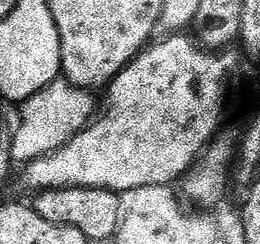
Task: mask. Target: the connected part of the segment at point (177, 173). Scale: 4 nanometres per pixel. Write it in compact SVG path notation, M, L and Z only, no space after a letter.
M183 32L172 33L164 37L164 42L156 41L140 50L138 56L106 87L107 99L104 102L102 99L101 113L94 121L60 150L22 167L23 182L31 192L70 186L122 192L146 186L171 186L186 175L216 134L224 129L227 101L231 98L231 89L243 74L244 58L238 49L224 48L216 52L204 48L194 37L186 36Z

